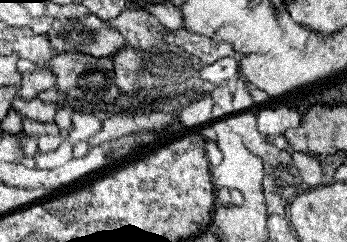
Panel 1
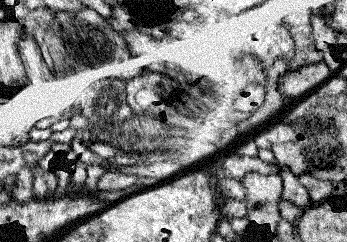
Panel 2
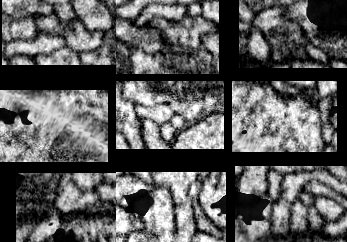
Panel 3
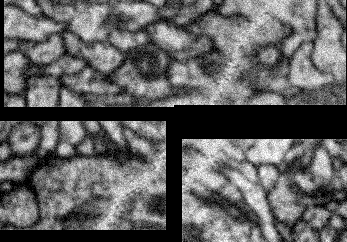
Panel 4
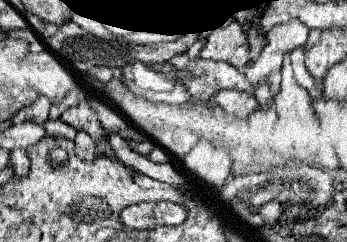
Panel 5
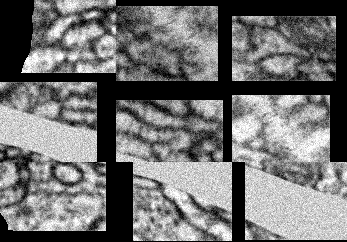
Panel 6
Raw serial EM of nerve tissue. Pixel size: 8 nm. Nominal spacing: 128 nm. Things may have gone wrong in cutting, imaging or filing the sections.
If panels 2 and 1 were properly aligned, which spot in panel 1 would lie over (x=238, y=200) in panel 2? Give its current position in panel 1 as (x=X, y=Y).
(x=232, y=183)

